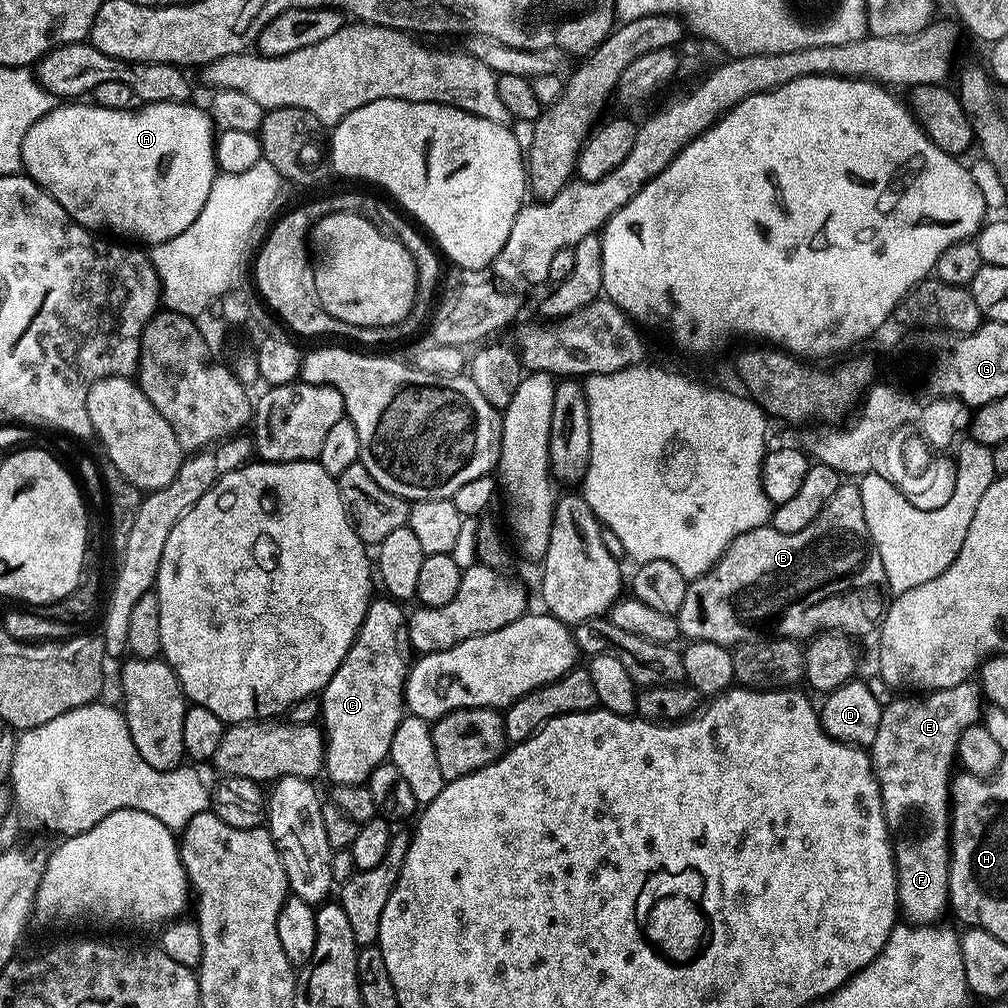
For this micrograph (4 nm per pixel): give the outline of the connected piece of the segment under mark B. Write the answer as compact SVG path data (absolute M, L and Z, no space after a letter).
M842 482L834 490L834 498L826 502L822 514L806 530L798 530L798 534L782 534L765 526L734 538L715 566L689 583L678 613L681 633L692 640L709 640L725 646L771 636L807 642L817 632L829 630L875 633L886 611L886 599L880 593L880 587L883 589L886 584L884 570L866 524L859 483L850 483Z

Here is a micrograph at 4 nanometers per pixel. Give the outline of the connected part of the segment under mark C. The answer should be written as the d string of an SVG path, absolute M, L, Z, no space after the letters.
M392 598L373 599L372 603L368 605L366 618L362 622L360 632L356 636L356 640L350 646L350 650L346 654L346 658L342 662L342 666L334 674L334 678L330 678L330 682L323 690L322 699L324 699L324 708L322 704L322 716L324 712L324 724L322 723L322 730L326 735L326 753L324 756L324 767L326 769L326 776L333 780L333 785L344 784L358 784L363 785L373 770L380 764L385 763L389 759L390 753L393 751L392 743L394 742L394 734L398 730L398 726L403 722L406 715L406 703L404 697L404 684L408 681L408 669L414 663L414 649L411 642L408 641L408 616L404 612L405 605L397 602Z

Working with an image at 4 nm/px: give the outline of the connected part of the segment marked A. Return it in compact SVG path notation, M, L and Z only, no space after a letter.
M88 102L61 103L30 126L22 142L23 171L51 194L70 218L86 229L111 234L128 242L148 244L144 246L178 238L178 234L202 214L202 206L206 206L206 198L210 198L210 190L218 175L218 132L212 129L213 117L209 113L208 117L196 102L141 103L124 109L108 109L95 102L84 103Z

